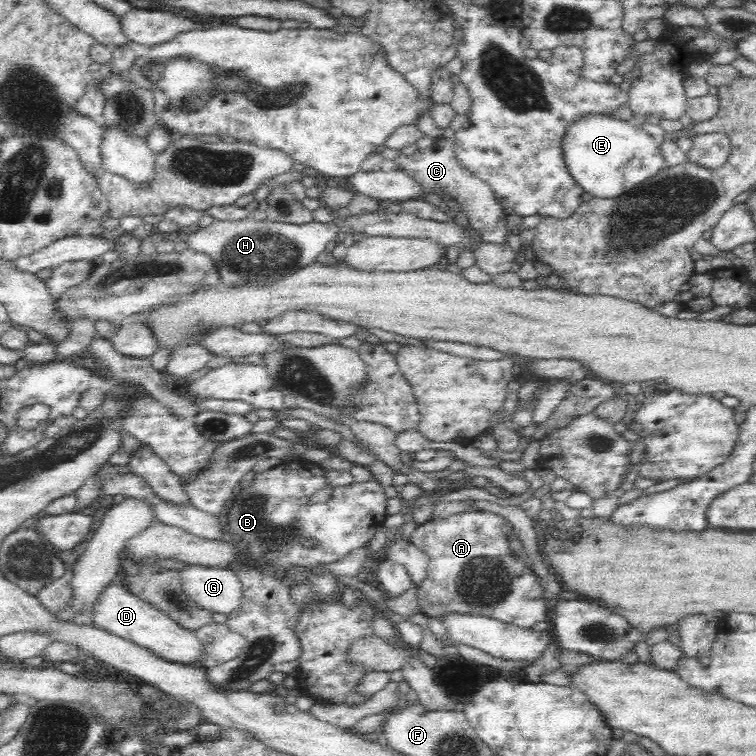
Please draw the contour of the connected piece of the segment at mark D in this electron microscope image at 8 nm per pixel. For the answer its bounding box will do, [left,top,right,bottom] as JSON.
[91,582,202,666]

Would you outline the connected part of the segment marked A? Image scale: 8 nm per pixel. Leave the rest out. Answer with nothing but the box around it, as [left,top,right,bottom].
[411,510,548,629]

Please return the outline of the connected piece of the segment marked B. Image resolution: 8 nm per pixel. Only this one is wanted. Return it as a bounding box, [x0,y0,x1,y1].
[206,458,389,690]

